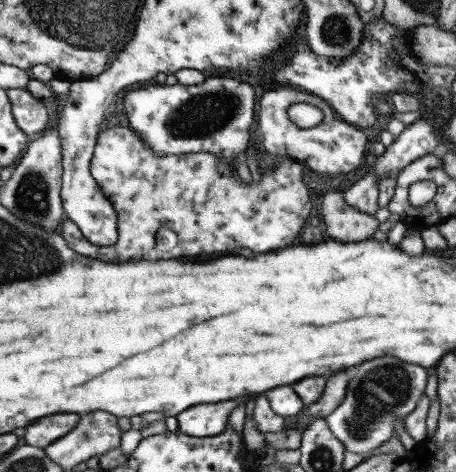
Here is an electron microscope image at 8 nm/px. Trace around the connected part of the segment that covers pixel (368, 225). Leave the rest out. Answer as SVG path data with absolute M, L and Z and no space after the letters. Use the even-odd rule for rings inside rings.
M330 192L322 198L322 220L327 240L356 242L369 239L379 222L374 215L364 213L344 201L343 193Z

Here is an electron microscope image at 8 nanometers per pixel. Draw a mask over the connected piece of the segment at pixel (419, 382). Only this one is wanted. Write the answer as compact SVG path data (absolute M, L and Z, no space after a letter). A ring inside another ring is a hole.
M392 356L368 360L366 364L358 366L358 374L350 380L348 392L338 408L326 416L328 427L344 443L348 452L364 456L372 454L372 450L394 436L394 424L405 419L416 408L426 390L426 380L428 370L424 370L422 366L406 364Z

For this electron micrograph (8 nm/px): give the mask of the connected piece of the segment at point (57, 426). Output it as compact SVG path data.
M64 414L64 416L42 418L34 426L28 428L26 444L47 449L58 440L63 439L68 432L76 430L80 420L82 420L80 414Z

